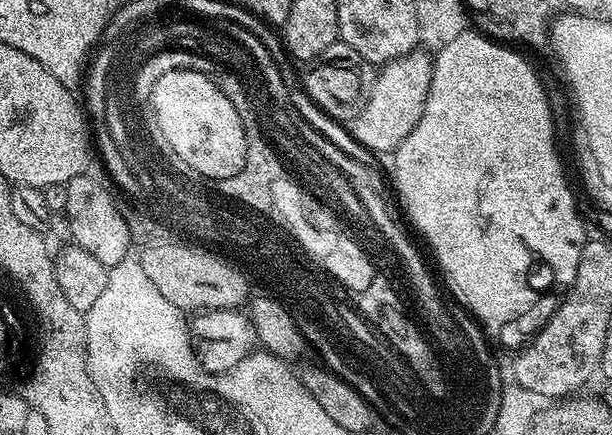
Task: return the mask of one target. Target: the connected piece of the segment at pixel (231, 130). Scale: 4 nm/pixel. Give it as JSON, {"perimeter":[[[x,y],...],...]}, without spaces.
{"perimeter":[[[194,71],[190,75],[166,75],[166,80],[152,89],[151,101],[160,129],[164,129],[164,135],[174,144],[181,160],[192,165],[197,173],[222,179],[244,169],[244,125],[226,93],[210,77]]]}

